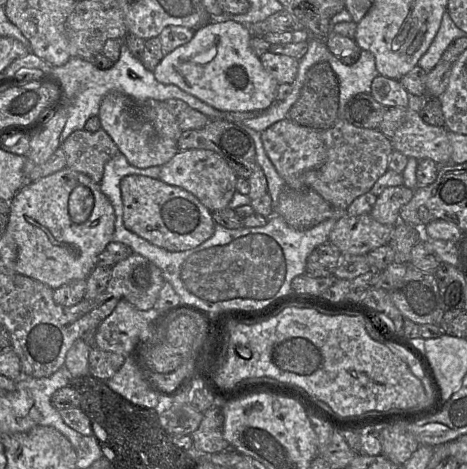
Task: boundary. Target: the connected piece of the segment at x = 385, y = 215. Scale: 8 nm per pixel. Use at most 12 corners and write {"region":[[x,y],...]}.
{"region":[[391,186],[371,210],[379,223],[395,226],[400,210],[414,195],[404,186]]}

